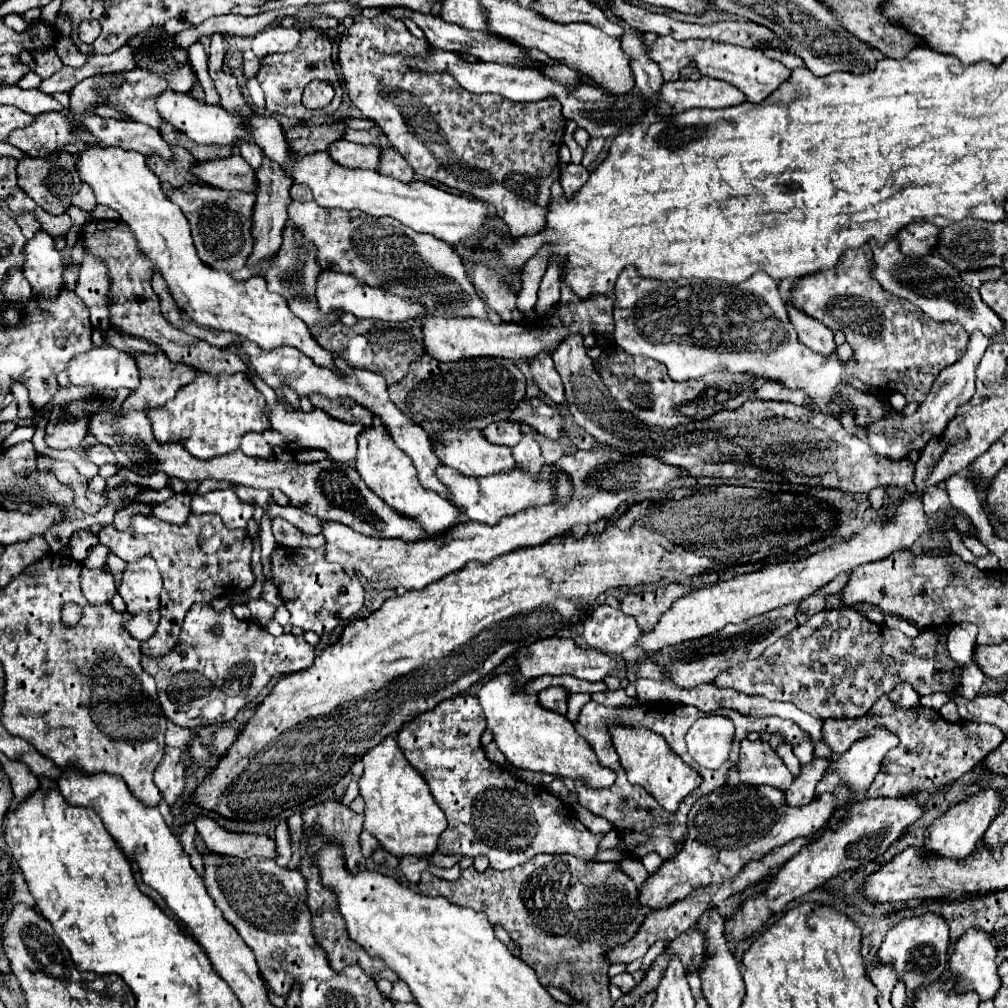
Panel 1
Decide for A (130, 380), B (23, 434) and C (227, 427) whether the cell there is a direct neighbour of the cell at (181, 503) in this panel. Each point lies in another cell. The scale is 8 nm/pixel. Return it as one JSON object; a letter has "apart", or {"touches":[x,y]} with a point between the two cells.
{"A":"apart","B":"apart","C":"apart"}

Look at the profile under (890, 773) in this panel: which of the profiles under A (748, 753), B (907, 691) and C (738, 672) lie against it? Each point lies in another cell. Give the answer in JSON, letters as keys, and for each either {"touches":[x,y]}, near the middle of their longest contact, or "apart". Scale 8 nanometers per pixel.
{"A":"apart","B":{"touches":[900,706]},"C":{"touches":[857,716]}}

